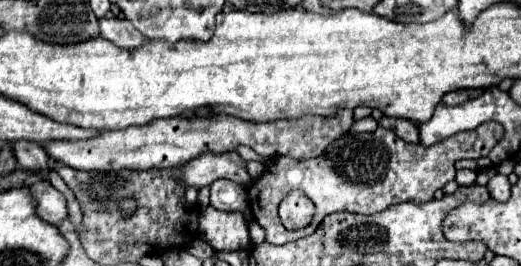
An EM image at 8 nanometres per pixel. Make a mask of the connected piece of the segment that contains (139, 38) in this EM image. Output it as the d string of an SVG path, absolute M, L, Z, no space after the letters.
M100 18L100 36L114 42L120 48L136 48L144 42L144 36L126 18Z

